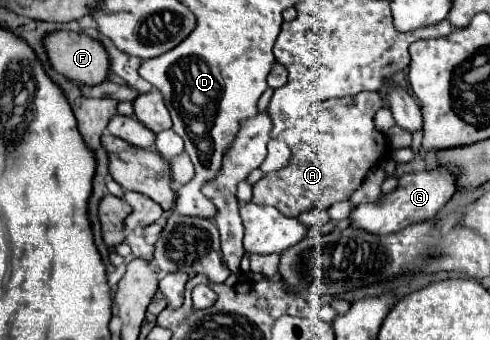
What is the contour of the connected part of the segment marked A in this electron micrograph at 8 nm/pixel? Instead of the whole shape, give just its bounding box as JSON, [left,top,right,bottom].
[250,92,388,216]

